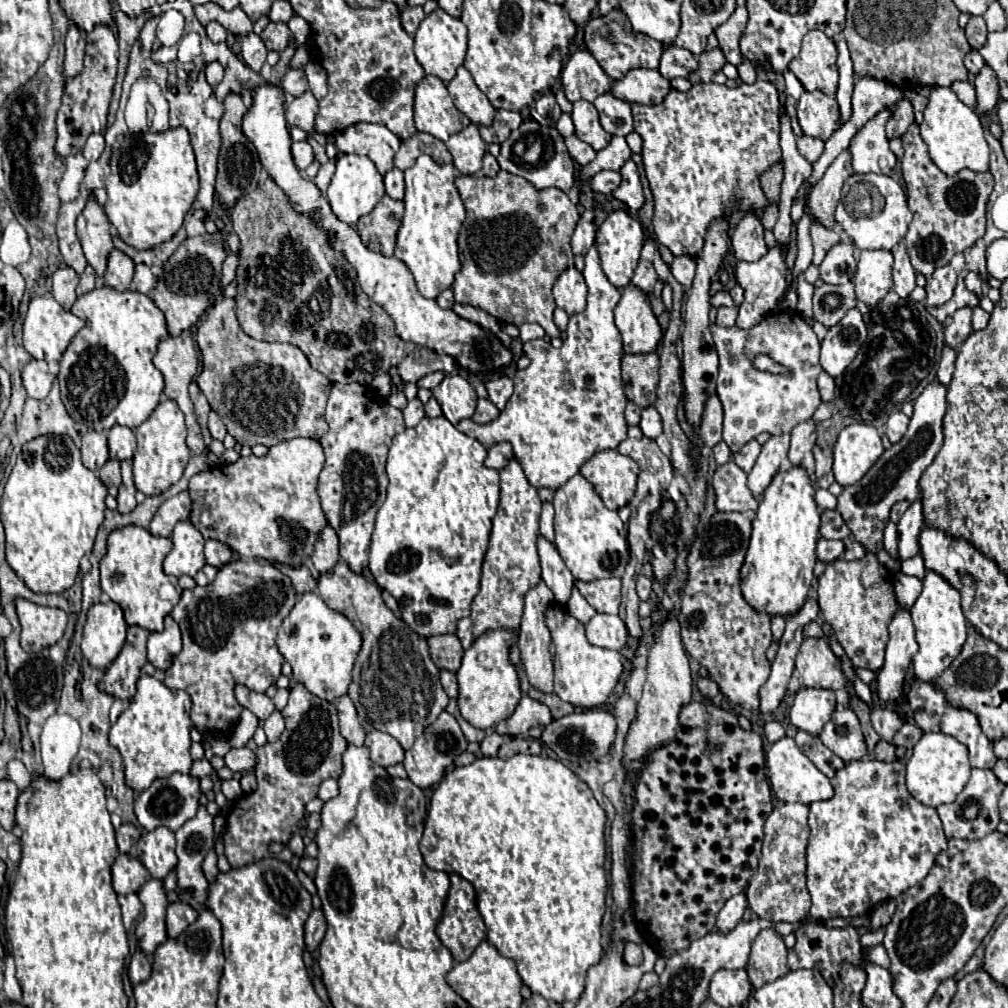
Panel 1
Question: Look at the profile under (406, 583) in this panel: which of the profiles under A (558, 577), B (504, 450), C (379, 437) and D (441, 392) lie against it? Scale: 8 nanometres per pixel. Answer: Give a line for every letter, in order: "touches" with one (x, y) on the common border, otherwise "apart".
A: apart
B: touches (486, 465)
C: touches (385, 496)
D: touches (449, 420)

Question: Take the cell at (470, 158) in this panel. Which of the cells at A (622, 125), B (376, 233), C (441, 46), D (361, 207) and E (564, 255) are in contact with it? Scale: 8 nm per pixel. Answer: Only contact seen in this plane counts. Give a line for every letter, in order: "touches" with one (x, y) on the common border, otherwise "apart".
A: apart
B: apart
C: apart
D: apart
E: touches (470, 174)

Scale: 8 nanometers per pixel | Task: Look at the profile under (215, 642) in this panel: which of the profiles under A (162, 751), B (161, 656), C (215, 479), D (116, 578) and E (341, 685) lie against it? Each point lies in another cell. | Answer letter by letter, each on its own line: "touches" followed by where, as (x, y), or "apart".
A: touches (189, 697)
B: touches (180, 638)
C: touches (256, 558)
D: touches (177, 602)
E: touches (279, 628)

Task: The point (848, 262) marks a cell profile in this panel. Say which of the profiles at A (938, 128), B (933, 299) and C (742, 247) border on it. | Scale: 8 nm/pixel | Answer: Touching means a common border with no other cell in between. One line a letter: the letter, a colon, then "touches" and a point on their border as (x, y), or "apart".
A: apart
B: apart
C: apart

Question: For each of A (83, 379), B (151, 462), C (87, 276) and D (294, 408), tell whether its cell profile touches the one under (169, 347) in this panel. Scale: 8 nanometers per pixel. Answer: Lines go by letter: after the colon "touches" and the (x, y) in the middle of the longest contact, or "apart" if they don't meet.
A: touches (157, 367)
B: touches (184, 420)
C: apart
D: touches (199, 357)

